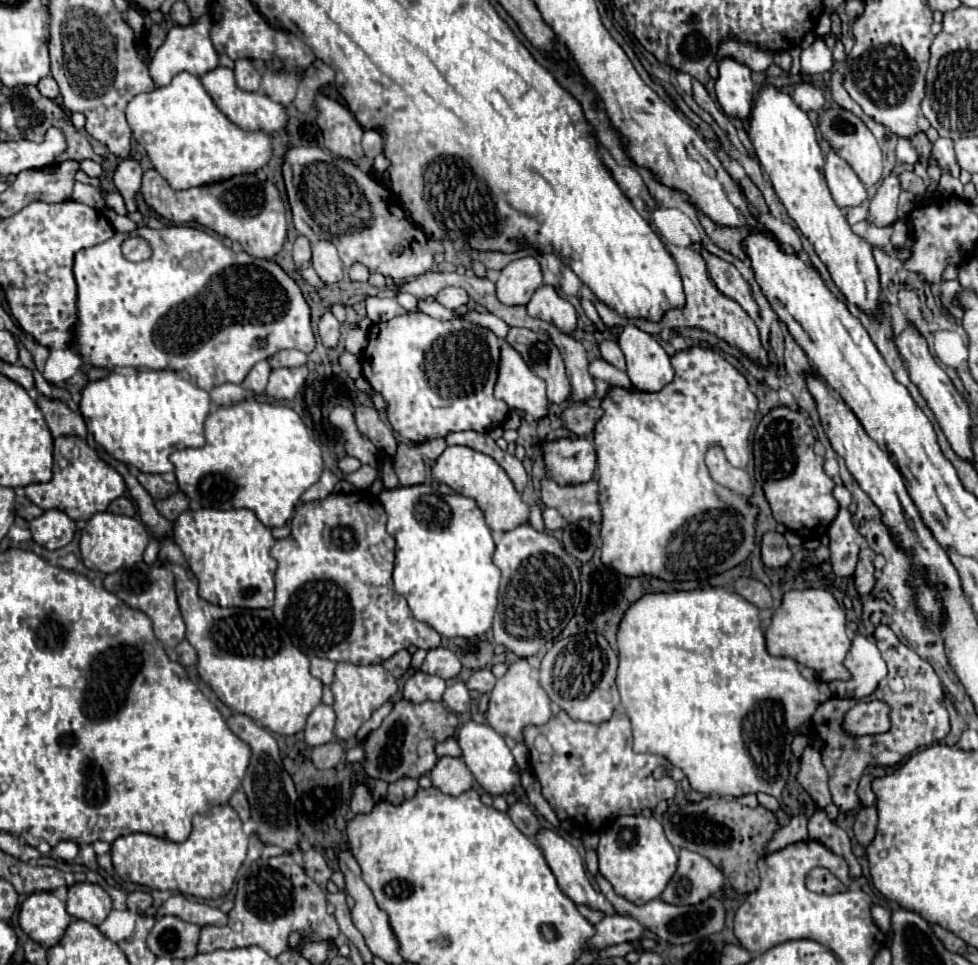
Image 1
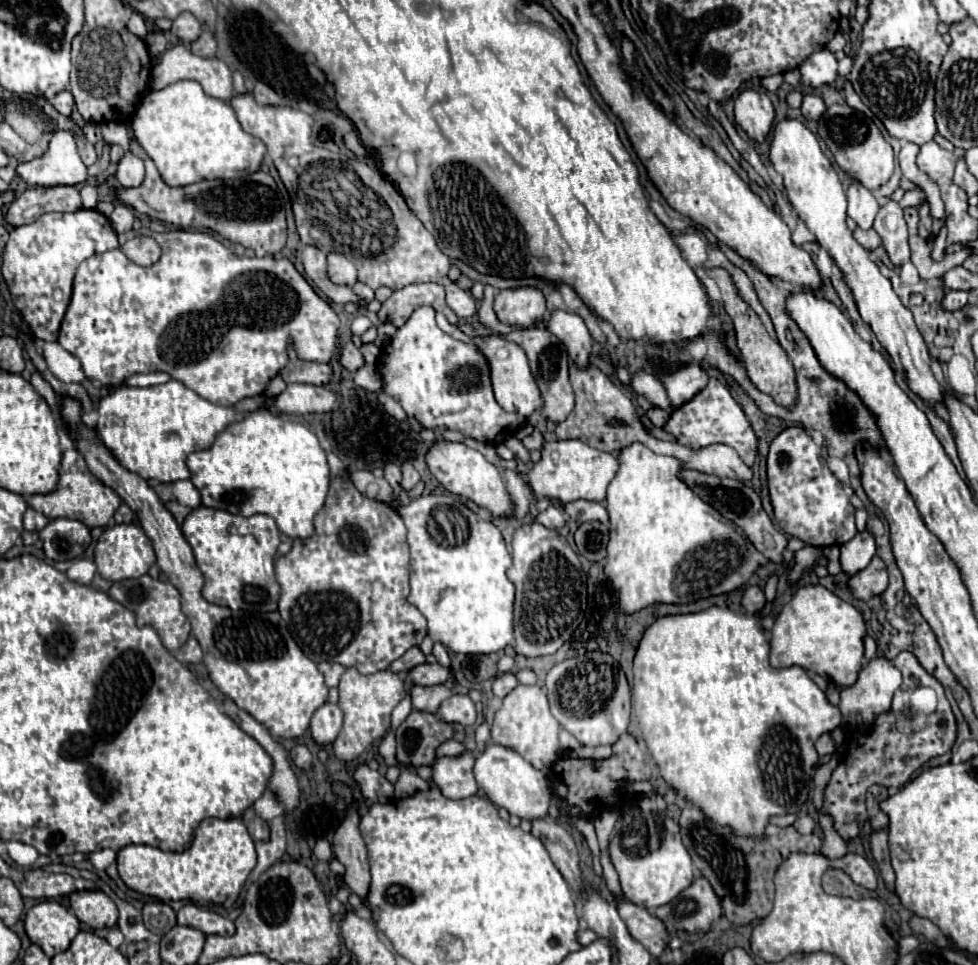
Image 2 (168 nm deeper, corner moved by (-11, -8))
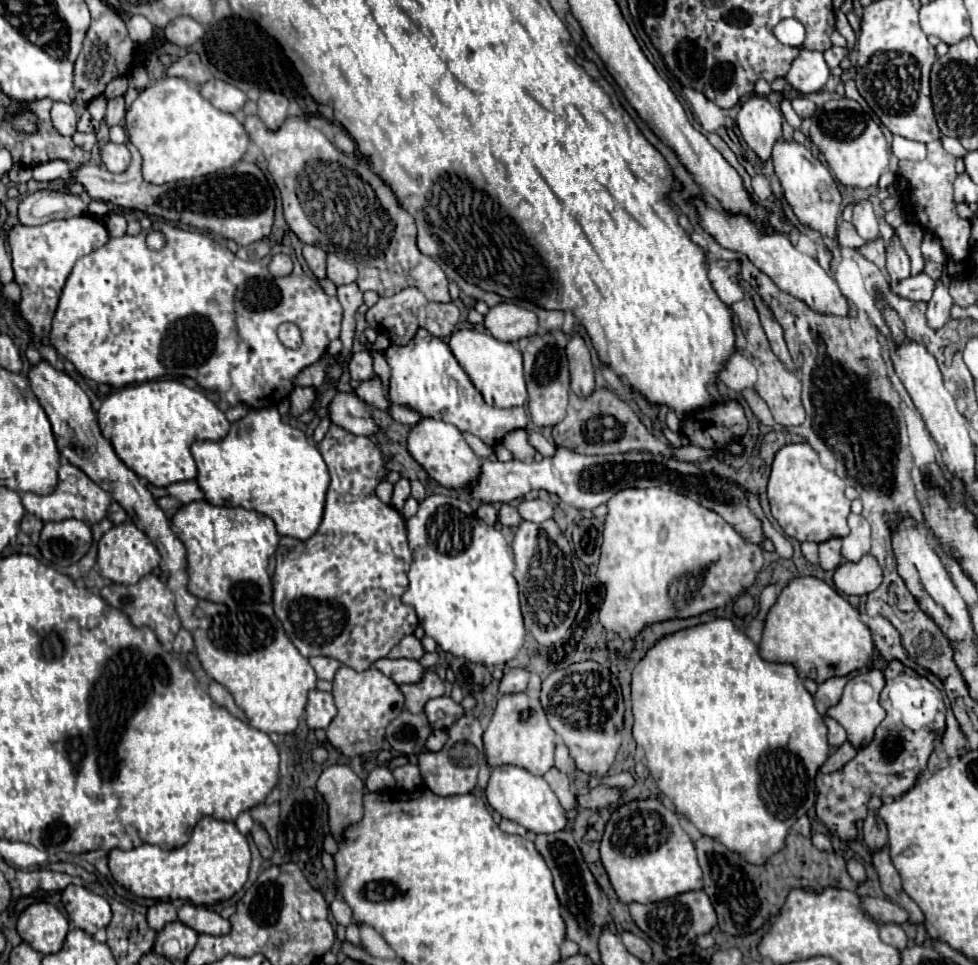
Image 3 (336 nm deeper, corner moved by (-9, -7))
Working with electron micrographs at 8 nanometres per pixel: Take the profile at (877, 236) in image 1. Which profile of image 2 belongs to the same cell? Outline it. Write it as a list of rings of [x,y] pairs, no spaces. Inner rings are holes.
[[[856,229],[856,231],[854,231],[854,239],[856,239],[862,247],[866,247],[868,251],[874,251],[874,249],[878,249],[878,247],[882,245],[882,239],[878,237],[878,233],[876,233],[874,229],[868,229],[868,231]]]

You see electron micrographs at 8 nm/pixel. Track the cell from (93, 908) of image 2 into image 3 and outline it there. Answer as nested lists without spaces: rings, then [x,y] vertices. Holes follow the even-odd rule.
[[[70,884],[62,892],[62,904],[72,924],[76,924],[80,930],[88,934],[94,934],[100,928],[106,928],[112,918],[110,904],[106,902],[106,898],[86,890],[84,886]]]

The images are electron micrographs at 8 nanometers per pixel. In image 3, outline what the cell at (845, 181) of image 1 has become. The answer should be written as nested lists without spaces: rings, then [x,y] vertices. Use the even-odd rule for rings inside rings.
[[[862,200],[862,202],[856,202],[854,206],[854,216],[852,216],[852,224],[854,228],[858,230],[858,234],[864,238],[864,240],[876,240],[880,234],[878,234],[878,218],[874,214],[874,208],[868,200]]]

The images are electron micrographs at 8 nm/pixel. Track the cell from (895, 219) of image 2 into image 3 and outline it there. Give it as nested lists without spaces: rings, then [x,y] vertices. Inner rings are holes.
[[[894,236],[894,240],[886,248],[886,252],[888,252],[888,274],[890,274],[892,282],[906,280],[910,276],[910,258],[904,252],[904,248],[900,246],[898,236]]]

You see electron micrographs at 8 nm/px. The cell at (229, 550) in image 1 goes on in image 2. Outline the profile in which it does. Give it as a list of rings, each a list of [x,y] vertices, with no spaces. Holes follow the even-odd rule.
[[[198,507],[182,523],[182,533],[194,551],[196,565],[204,573],[206,583],[204,583],[202,595],[206,601],[234,609],[234,611],[244,609],[244,611],[270,613],[270,611],[278,609],[280,585],[278,585],[276,573],[274,573],[274,557],[276,557],[276,551],[280,545],[280,531],[272,517],[268,517],[268,515],[242,517],[242,515],[232,515],[232,513],[220,511],[220,509],[212,511],[208,507]]]

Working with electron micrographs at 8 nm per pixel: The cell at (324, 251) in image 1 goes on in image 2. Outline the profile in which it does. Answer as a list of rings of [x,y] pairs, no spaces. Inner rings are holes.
[[[328,253],[328,277],[336,285],[354,285],[356,283],[356,267],[344,255]]]

